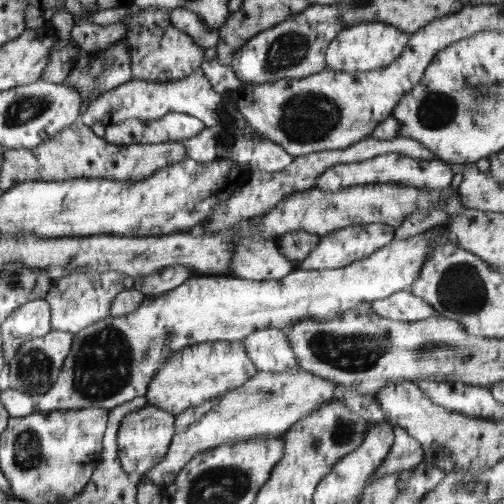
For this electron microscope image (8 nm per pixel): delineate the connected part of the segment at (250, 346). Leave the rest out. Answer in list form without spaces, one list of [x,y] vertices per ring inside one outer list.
[[[280,329],[255,330],[246,336],[243,346],[258,371],[280,372],[300,367],[290,347],[290,339]]]

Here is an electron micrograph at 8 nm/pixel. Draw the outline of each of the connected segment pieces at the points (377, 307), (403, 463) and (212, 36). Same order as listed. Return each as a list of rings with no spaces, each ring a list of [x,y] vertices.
[[[401,291],[369,305],[382,318],[401,322],[418,322],[436,315],[434,308],[412,292]]]
[[[394,426],[393,433],[394,442],[388,456],[367,484],[386,475],[412,470],[423,461],[424,451],[415,438],[400,426]]]
[[[175,8],[170,12],[171,25],[186,34],[189,34],[196,44],[206,49],[217,46],[219,31],[216,28],[208,28],[195,12],[185,8]]]

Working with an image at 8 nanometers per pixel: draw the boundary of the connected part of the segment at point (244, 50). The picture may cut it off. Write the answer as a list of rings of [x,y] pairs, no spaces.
[[[310,5],[304,12],[293,14],[284,22],[259,32],[253,36],[234,55],[231,62],[232,70],[242,84],[274,83],[283,79],[304,79],[308,76],[323,72],[327,69],[325,65],[325,54],[328,45],[338,36],[344,28],[339,13],[339,6],[334,5]]]

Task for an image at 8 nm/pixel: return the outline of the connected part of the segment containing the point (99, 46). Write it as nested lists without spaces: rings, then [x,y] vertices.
[[[82,21],[74,25],[71,40],[74,40],[80,48],[94,54],[122,40],[127,31],[125,28],[126,25],[122,21],[108,24],[108,26]]]

